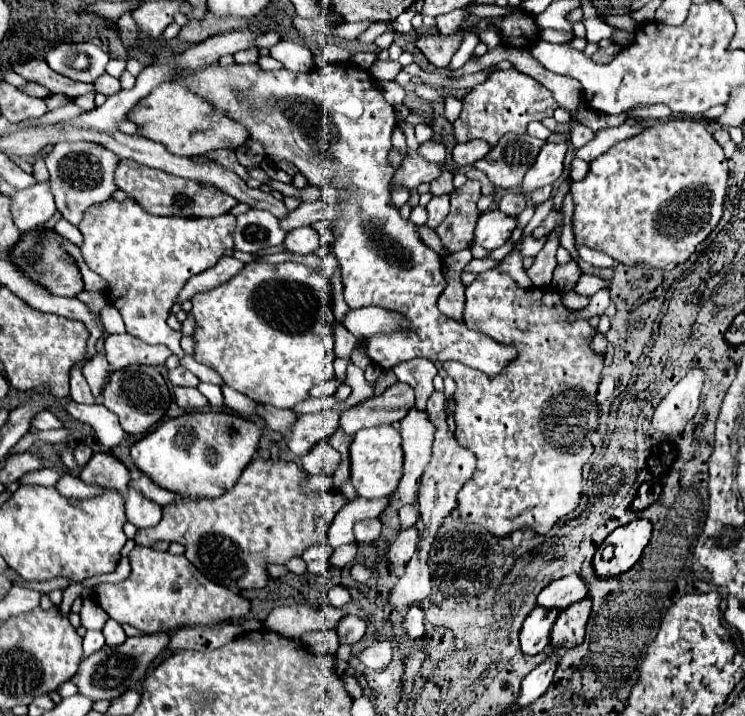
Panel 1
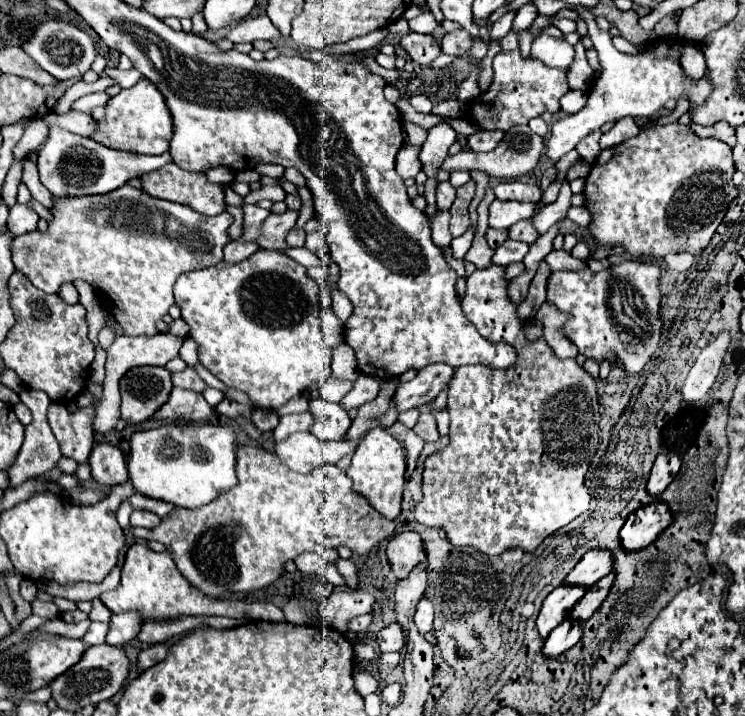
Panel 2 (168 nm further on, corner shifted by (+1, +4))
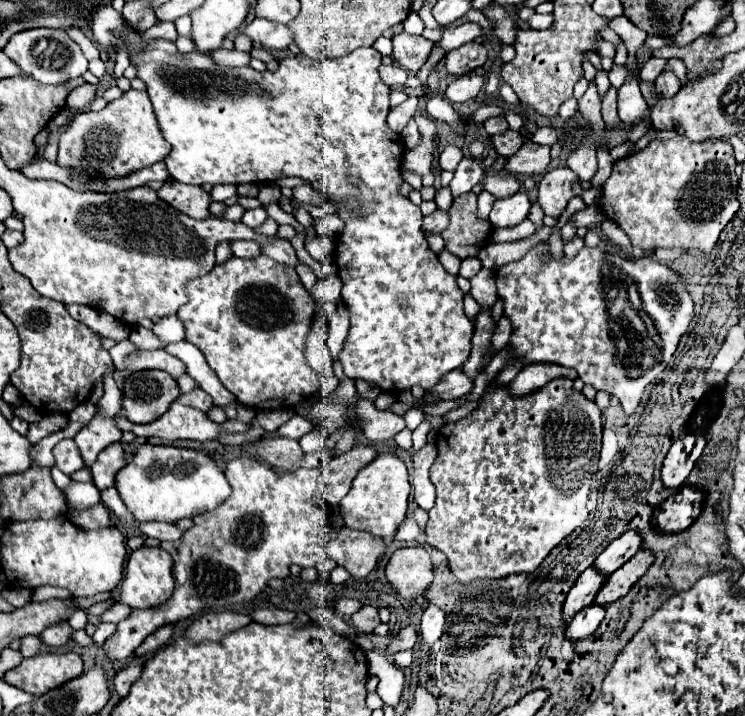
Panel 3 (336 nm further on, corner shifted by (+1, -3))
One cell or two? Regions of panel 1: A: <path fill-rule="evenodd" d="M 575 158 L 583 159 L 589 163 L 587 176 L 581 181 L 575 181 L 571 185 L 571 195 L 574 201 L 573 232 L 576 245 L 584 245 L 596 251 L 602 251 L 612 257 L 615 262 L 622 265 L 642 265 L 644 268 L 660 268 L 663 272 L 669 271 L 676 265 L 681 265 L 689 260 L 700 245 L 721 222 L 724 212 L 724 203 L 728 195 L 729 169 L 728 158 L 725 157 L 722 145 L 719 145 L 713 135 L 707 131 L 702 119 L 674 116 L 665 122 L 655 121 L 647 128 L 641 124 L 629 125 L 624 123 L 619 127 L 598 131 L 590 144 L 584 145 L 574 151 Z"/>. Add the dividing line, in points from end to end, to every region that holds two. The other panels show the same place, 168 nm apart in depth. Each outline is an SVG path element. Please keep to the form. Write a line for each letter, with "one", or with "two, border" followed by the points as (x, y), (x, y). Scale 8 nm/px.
A: two, border (645, 128), (640, 133), (613, 144), (589, 163)

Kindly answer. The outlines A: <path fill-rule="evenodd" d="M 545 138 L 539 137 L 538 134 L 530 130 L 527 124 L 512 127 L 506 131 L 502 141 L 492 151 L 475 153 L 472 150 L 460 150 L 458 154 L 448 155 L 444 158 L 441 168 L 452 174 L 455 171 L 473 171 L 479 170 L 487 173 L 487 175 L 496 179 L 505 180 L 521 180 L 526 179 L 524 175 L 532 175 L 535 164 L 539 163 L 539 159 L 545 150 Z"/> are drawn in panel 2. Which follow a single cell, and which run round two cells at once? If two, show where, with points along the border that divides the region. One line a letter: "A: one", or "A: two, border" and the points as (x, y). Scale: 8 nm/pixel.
A: one

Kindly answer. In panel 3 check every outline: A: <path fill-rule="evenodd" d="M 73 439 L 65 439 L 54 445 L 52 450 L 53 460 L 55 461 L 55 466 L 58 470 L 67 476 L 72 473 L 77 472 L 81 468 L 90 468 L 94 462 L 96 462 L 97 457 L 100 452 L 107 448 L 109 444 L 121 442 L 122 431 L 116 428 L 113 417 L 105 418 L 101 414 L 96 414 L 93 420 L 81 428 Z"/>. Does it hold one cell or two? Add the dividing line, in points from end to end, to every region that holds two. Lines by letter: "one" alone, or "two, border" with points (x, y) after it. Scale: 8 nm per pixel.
A: two, border (73, 439), (79, 453), (85, 466)

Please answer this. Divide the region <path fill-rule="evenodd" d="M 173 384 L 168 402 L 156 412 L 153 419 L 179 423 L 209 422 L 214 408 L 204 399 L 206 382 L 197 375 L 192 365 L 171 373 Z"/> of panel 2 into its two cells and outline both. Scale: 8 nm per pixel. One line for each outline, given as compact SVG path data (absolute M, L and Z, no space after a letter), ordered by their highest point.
M187 365L184 370L171 373L171 381L173 387L181 387L196 392L203 392L206 390L206 382L197 375L192 365Z
M173 387L168 402L156 412L153 419L179 423L209 422L214 408L206 402L203 392Z

